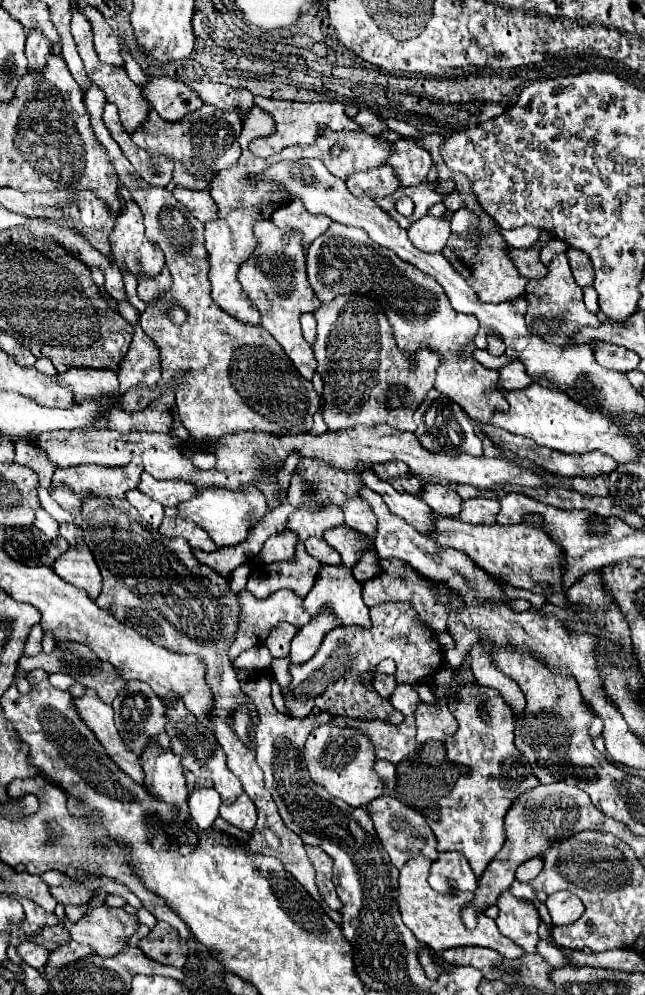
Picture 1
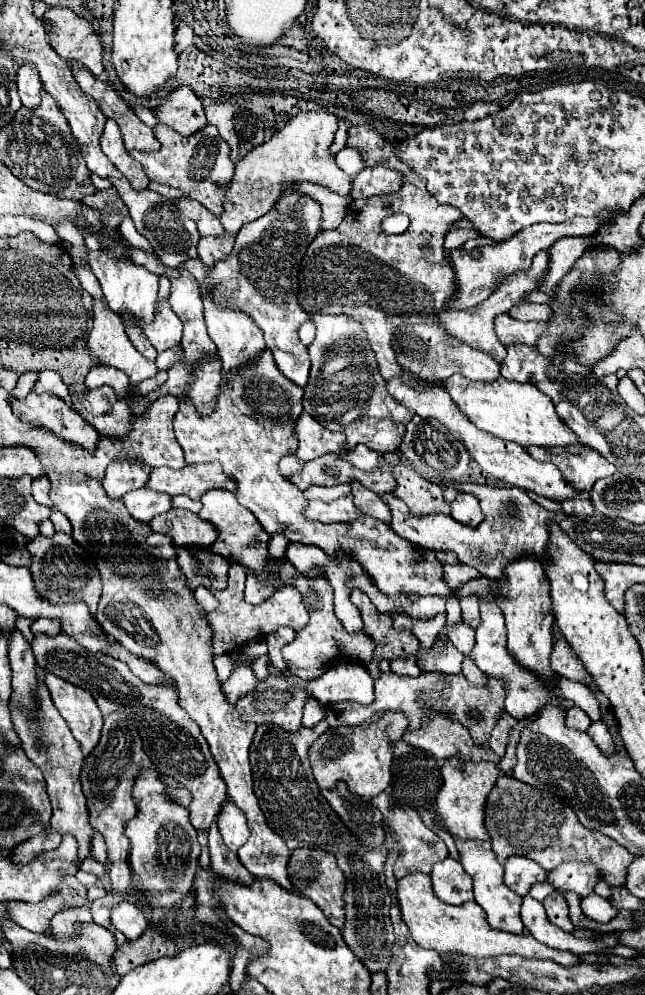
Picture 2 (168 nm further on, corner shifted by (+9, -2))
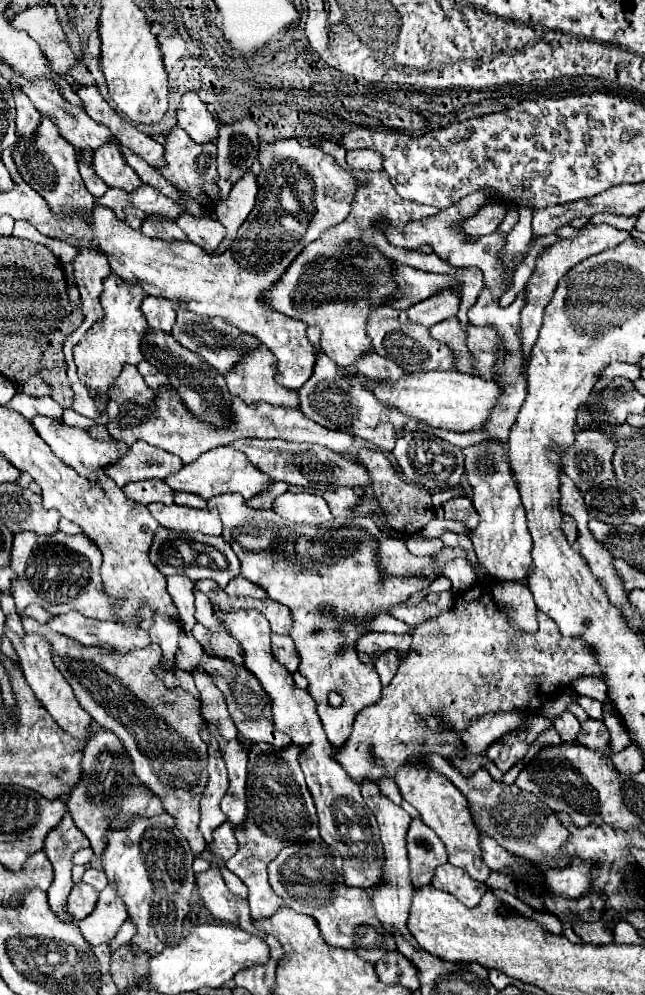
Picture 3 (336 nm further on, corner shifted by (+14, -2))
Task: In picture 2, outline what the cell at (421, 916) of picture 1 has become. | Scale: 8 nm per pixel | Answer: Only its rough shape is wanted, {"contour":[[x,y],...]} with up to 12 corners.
{"contour":[[427,874],[397,882],[399,908],[421,948],[475,958],[519,954],[581,964],[531,934],[487,924],[477,902],[451,906]]}

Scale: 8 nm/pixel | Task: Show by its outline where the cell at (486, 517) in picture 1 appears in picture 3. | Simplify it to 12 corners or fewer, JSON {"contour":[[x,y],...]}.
{"contour":[[450,498],[442,508],[448,520],[478,526],[470,498]]}

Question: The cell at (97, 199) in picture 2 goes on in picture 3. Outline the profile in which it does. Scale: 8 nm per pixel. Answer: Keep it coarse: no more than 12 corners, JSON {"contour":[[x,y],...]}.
{"contour":[[145,183],[129,194],[108,188],[96,198],[136,230],[148,216],[184,210]]}

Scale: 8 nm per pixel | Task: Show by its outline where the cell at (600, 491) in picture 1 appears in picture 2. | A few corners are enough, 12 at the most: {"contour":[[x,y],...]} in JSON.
{"contour":[[581,492],[581,498],[563,502],[567,516],[587,518],[593,514],[589,496]]}

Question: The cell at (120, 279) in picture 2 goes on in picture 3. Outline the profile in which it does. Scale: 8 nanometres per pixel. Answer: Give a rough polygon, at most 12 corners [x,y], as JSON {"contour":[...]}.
{"contour":[[104,278],[104,320],[74,348],[80,380],[106,392],[138,364],[148,294]]}

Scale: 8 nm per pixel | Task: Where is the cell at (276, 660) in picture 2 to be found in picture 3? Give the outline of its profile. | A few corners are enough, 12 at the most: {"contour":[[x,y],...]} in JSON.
{"contour":[[272,634],[272,656],[296,672],[298,654],[290,636]]}

